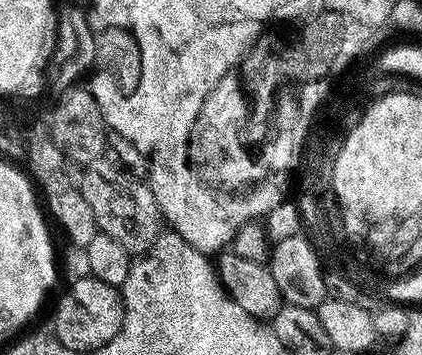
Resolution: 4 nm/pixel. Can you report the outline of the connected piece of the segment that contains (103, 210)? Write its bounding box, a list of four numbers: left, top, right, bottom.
[77,159,165,255]

